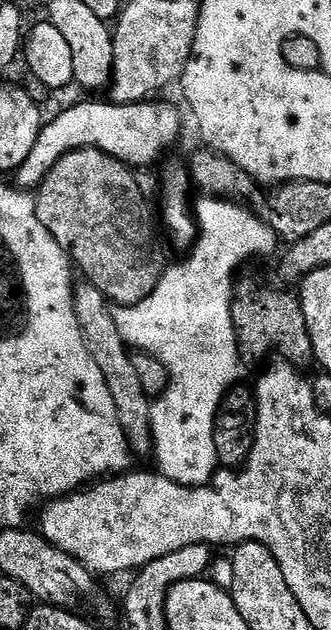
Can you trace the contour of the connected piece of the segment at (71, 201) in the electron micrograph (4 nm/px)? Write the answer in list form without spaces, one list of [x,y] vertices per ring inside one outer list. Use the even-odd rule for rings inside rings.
[[[77,149],[59,158],[58,164],[35,192],[39,222],[47,226],[51,238],[63,246],[88,283],[94,284],[114,305],[123,307],[143,302],[155,290],[167,267],[165,248],[157,237],[158,217],[157,220],[153,217],[153,204],[139,190],[133,171],[128,164],[116,160],[103,150]]]

